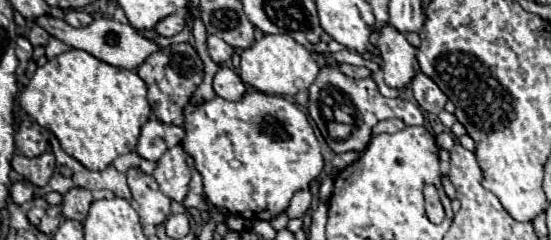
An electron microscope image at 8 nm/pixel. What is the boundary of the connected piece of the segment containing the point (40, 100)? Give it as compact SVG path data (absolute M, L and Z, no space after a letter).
M71 49L39 67L19 103L59 139L69 157L95 171L103 171L115 157L133 151L139 131L151 115L147 85L135 71L113 67L79 49Z

